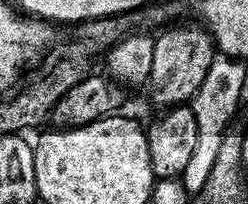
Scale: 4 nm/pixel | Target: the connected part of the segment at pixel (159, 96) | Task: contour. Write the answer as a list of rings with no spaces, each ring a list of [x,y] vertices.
[[[176,24],[154,39],[154,63],[150,65],[146,91],[152,95],[154,103],[161,104],[161,109],[188,104],[195,96],[198,86],[202,86],[206,70],[210,70],[212,65],[214,41],[203,27],[193,24]]]

